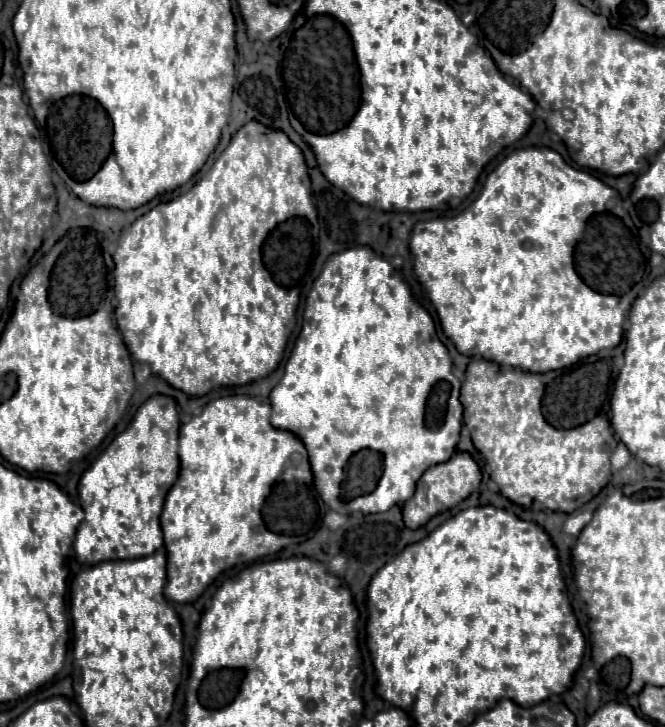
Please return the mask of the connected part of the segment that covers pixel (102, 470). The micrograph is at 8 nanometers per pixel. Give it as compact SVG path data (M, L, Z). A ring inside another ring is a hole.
M154 395L138 409L130 427L82 475L78 493L85 517L74 539L74 551L82 565L96 565L108 559L138 559L162 549L160 513L180 469L178 431L176 401L166 395Z

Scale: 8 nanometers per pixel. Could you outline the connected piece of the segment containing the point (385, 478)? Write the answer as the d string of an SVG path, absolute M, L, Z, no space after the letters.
M352 247L342 253L334 253L324 263L320 277L314 281L306 297L304 327L286 363L284 377L270 393L270 405L272 405L272 425L278 429L292 431L304 441L314 473L314 487L318 489L324 503L338 513L354 513L354 511L382 513L394 505L406 503L414 495L416 481L422 477L424 469L444 463L456 453L456 445L462 429L462 411L464 411L460 403L460 379L452 373L452 357L438 339L434 319L412 297L410 287L402 279L402 275L384 257L376 255L370 247Z

